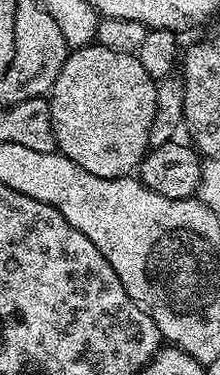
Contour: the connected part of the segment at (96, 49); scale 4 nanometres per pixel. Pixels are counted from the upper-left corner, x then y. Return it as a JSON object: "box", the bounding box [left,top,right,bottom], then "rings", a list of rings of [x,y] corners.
{"box":[46,44,157,178],"rings":[[[91,44],[87,46],[75,47],[69,53],[68,59],[62,64],[62,68],[58,72],[58,76],[54,80],[51,90],[48,91],[46,97],[48,107],[50,108],[50,124],[54,124],[54,140],[56,141],[56,150],[64,154],[70,160],[74,160],[74,164],[78,164],[78,168],[82,168],[86,172],[90,172],[90,176],[98,176],[99,178],[127,178],[139,167],[140,161],[144,159],[146,151],[149,149],[151,124],[154,121],[155,114],[155,98],[157,79],[150,76],[150,72],[146,72],[146,68],[142,68],[139,58],[134,54],[126,52],[114,52],[110,48],[99,44]]]}

